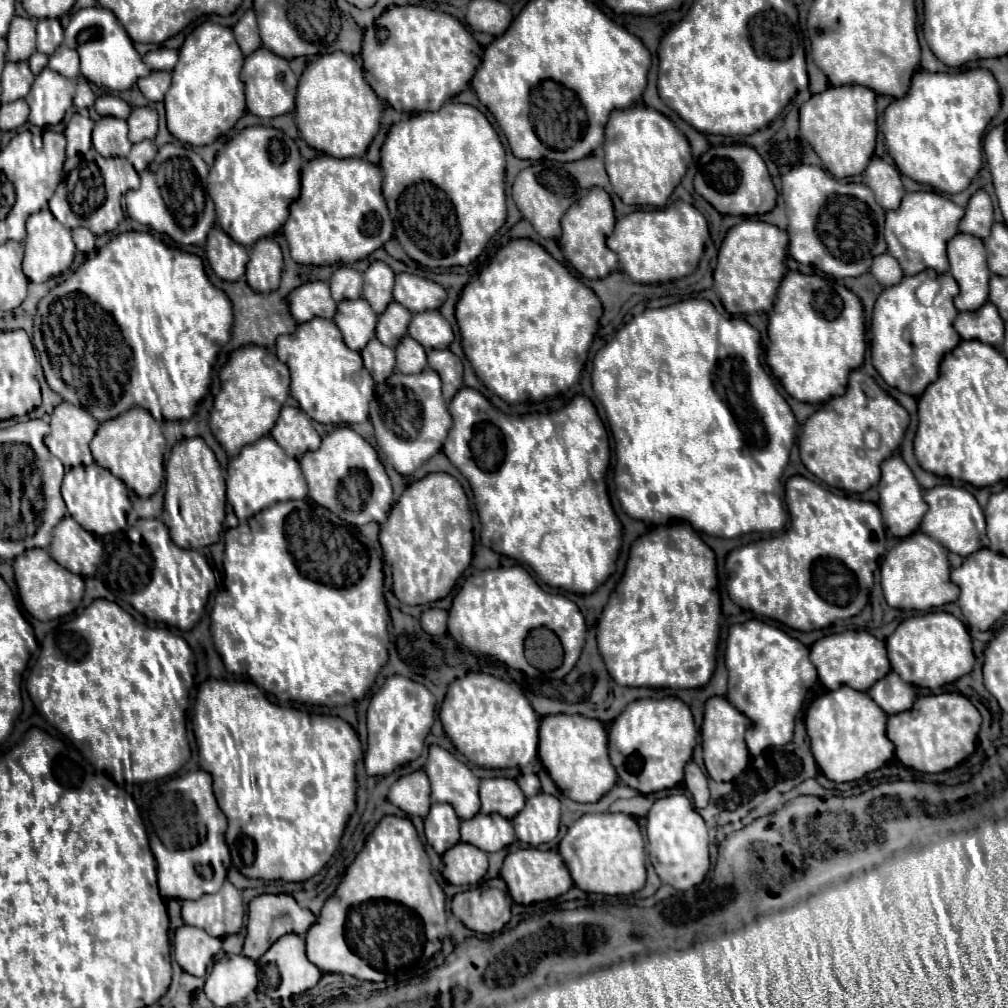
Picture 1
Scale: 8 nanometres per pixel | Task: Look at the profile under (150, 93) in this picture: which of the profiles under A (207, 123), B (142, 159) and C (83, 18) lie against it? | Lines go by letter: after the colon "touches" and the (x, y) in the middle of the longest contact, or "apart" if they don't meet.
A: touches (169, 86)
B: apart
C: touches (141, 77)

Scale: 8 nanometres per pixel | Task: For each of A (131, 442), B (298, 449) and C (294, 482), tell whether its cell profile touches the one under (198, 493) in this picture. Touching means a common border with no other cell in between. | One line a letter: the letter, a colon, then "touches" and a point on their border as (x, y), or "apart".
A: touches (164, 464)
B: apart
C: touches (225, 489)

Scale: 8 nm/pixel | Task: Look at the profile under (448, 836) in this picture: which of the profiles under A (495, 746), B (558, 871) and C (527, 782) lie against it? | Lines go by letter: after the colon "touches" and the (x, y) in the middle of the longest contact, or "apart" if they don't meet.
A: apart
B: apart
C: apart

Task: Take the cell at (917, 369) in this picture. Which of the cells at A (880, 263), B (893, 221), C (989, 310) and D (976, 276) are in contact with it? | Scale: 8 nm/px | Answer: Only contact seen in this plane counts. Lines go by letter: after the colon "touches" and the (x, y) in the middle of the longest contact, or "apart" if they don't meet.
A: touches (894, 284)
B: touches (925, 269)
C: touches (955, 327)
D: touches (957, 291)

